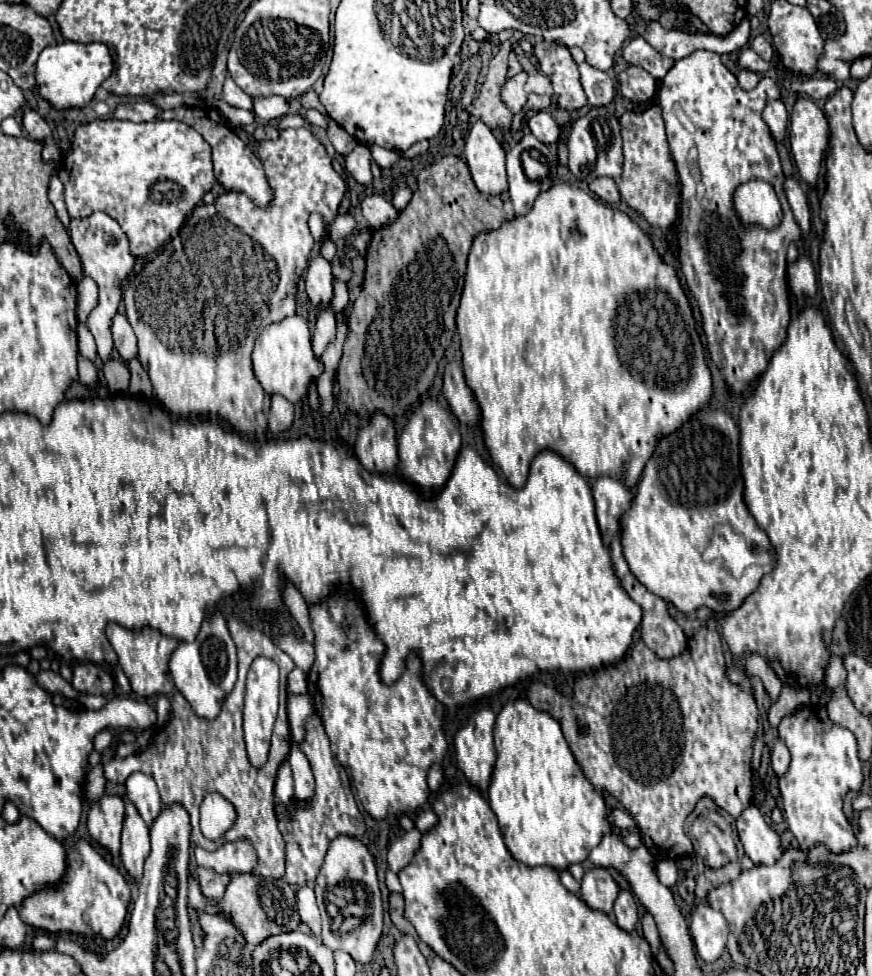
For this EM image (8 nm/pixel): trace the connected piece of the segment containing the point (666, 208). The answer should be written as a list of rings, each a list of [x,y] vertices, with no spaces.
[[[654,104],[640,114],[626,112],[620,118],[620,124],[624,138],[624,172],[620,180],[616,180],[620,196],[630,208],[642,214],[650,226],[668,228],[676,220],[678,194],[672,180],[678,180],[678,176],[674,170],[674,162],[670,158],[670,148],[662,122],[662,110],[658,104]]]

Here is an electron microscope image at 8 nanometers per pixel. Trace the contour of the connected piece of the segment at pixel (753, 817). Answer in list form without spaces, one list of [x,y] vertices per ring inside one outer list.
[[[748,806],[736,820],[740,842],[754,864],[772,866],[782,854],[780,836],[766,824],[762,812],[756,806]]]

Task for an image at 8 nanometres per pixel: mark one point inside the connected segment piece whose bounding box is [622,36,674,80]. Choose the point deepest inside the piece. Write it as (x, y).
(637, 52)

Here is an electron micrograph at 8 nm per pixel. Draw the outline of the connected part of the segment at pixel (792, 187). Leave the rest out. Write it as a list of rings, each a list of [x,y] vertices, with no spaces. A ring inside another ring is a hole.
[[[786,178],[784,192],[786,192],[786,198],[790,202],[790,208],[794,212],[794,218],[798,222],[798,226],[802,226],[802,232],[806,234],[808,228],[810,228],[810,210],[808,210],[808,202],[806,202],[806,196],[804,196],[798,180],[796,178]]]

